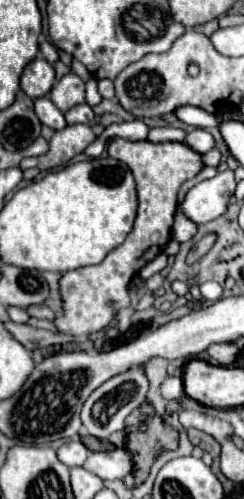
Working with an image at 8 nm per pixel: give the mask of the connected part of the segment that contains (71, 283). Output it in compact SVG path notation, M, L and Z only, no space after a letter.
M113 138L107 146L111 158L127 164L133 172L137 184L137 218L133 230L121 246L111 250L101 264L83 266L69 270L59 280L59 294L63 300L63 314L53 320L59 332L73 334L77 338L89 336L93 332L105 330L111 322L111 312L121 310L129 304L129 282L131 278L157 254L171 238L173 216L177 210L179 186L197 176L203 168L201 154L191 150L181 142L129 142L123 138Z

